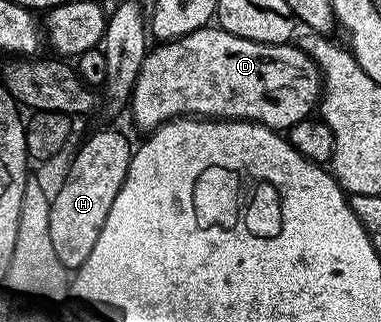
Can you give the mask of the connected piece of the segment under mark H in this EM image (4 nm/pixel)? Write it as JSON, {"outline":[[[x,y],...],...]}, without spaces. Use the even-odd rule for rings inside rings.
{"outline":[[[111,128],[93,133],[76,150],[63,185],[51,196],[49,210],[49,234],[52,235],[53,250],[57,250],[57,258],[61,258],[64,268],[77,270],[85,258],[89,258],[101,234],[101,226],[105,226],[109,218],[113,198],[117,198],[125,182],[132,151],[133,144]]]}

